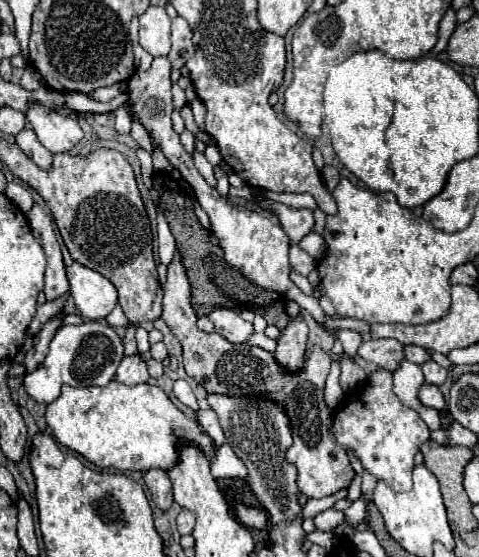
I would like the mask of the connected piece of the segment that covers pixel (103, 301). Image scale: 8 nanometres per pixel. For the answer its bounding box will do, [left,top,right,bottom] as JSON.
[67,262,117,320]

